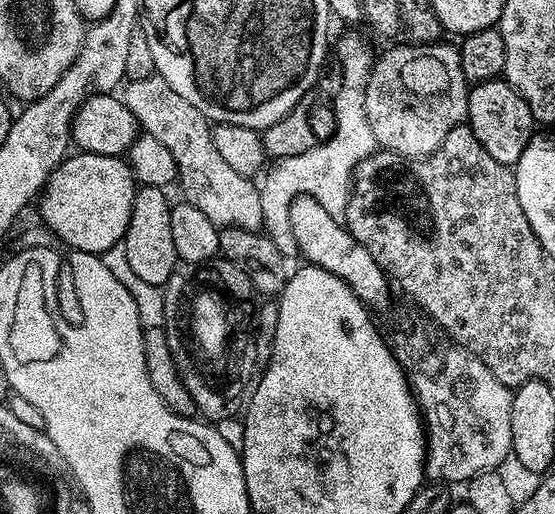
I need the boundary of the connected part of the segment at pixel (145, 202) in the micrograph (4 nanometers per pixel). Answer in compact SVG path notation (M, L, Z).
M142 186L133 196L131 221L125 230L127 262L132 272L142 281L159 288L178 270L179 260L175 253L175 237L171 237L171 199L159 187Z

